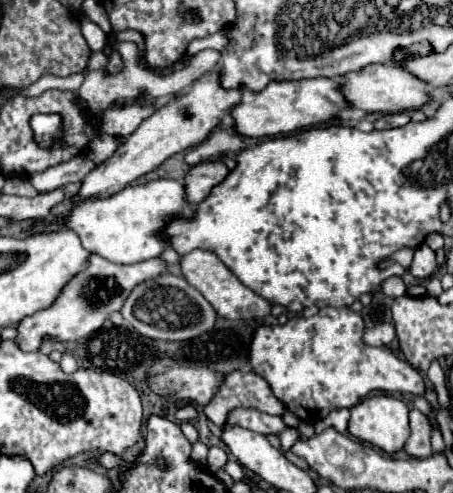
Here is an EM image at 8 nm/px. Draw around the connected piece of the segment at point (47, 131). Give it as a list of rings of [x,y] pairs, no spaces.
[[[34,114],[30,118],[34,142],[42,148],[50,148],[64,138],[64,124],[60,114]]]

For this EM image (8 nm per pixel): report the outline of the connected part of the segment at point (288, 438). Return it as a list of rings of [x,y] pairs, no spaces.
[[[286,428],[282,434],[280,434],[280,450],[282,452],[288,452],[290,446],[296,442],[298,438],[298,430],[296,428]]]

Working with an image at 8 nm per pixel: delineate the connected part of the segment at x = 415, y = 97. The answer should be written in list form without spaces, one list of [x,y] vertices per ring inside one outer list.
[[[370,64],[360,72],[352,72],[344,76],[342,92],[352,108],[362,108],[366,112],[394,114],[394,112],[410,112],[428,104],[432,98],[428,94],[428,84],[410,74],[406,68],[398,64]]]

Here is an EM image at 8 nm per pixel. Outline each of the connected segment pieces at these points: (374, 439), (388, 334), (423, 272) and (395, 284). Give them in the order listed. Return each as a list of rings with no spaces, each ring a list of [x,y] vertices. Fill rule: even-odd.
[[[372,396],[372,398],[366,398],[360,404],[356,404],[350,412],[352,412],[352,416],[348,422],[348,432],[354,438],[358,438],[362,442],[370,442],[388,454],[396,454],[404,448],[404,444],[410,436],[408,406],[404,402],[400,402],[398,398],[392,398],[392,396]]]
[[[386,322],[376,324],[374,328],[368,328],[368,330],[364,332],[364,342],[366,342],[368,346],[386,346],[386,344],[390,344],[394,338],[396,338],[396,330],[394,330],[392,324],[386,324]]]
[[[426,244],[418,246],[416,254],[414,254],[414,262],[410,266],[410,272],[420,280],[430,278],[436,272],[436,254],[434,254],[434,250],[430,250]]]
[[[392,276],[392,278],[388,278],[388,280],[382,284],[382,292],[384,292],[386,296],[390,296],[390,298],[398,298],[398,296],[406,296],[406,294],[408,294],[408,288],[406,288],[406,284],[404,284],[402,278]]]

